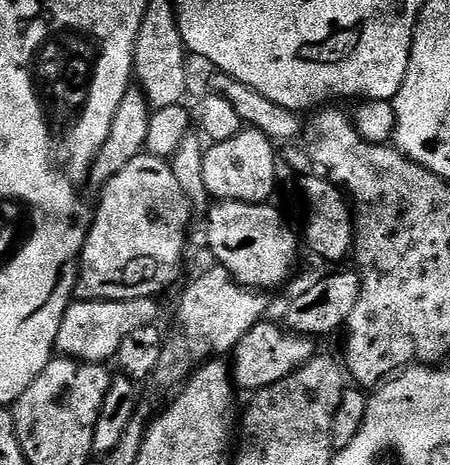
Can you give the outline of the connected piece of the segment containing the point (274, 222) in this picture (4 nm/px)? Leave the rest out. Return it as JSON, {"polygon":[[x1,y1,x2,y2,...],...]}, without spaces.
{"polygon":[[222,201,207,210,207,248,214,251,217,262,232,273,238,284,257,291,269,291,286,284,288,276,296,269,297,234,296,237,292,234,283,215,272,207,268,203,251,205,245,201]]}

